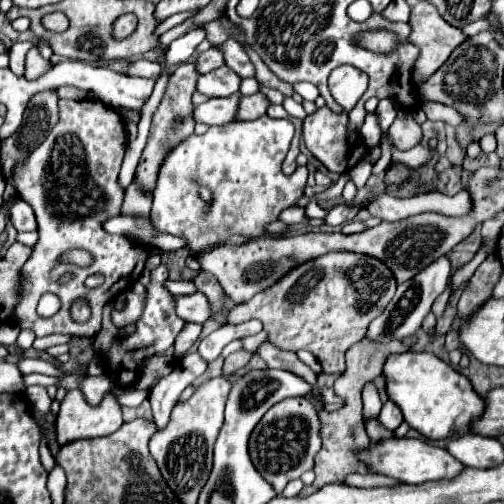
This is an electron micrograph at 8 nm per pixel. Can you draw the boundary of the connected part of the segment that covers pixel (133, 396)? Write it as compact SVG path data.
M129 389L129 391L121 393L121 395L115 393L115 399L117 399L117 403L119 403L121 407L137 407L137 405L141 405L141 403L147 399L147 395L149 395L147 391Z

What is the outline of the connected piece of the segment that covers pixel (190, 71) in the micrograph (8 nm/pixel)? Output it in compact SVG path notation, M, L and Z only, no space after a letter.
M183 63L179 65L171 75L169 75L169 83L167 83L167 89L165 89L165 95L153 115L153 121L151 121L151 133L149 133L149 141L147 141L147 147L141 155L141 161L139 161L139 167L137 167L137 173L135 173L135 179L147 189L147 191L153 191L155 187L155 181L157 181L157 173L159 173L159 165L161 161L165 159L165 155L175 147L179 145L183 139L187 139L191 133L193 133L193 103L191 103L191 95L195 91L195 81L197 79L197 73L195 73L195 65L193 63Z

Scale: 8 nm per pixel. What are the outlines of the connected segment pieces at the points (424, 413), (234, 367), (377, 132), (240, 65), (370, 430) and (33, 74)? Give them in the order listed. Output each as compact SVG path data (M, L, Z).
M407 351L401 355L389 355L383 363L383 377L387 397L401 409L407 423L429 439L469 433L469 425L483 411L483 401L473 391L469 379L433 353Z
M243 349L232 353L229 357L225 357L223 375L231 375L231 373L235 373L235 371L243 369L243 367L247 365L247 361L250 361L251 357L252 353Z
M371 113L365 117L365 123L361 127L361 137L367 143L367 147L377 147L381 141L381 129L377 125L377 113Z
M227 39L225 43L217 45L217 49L225 55L225 65L233 69L239 77L253 77L255 69L245 53L245 49L237 43L237 39Z
M371 419L371 423L367 423L365 427L367 427L367 435L369 435L369 439L371 439L371 441L383 439L385 435L387 435L387 437L391 437L391 435L393 435L393 433L385 431L385 429L379 425L379 421L377 421L377 419Z
M31 47L29 53L27 53L27 59L25 59L25 77L27 79L37 79L45 71L49 71L49 69L51 69L51 61L45 61L39 55L39 49L37 47Z

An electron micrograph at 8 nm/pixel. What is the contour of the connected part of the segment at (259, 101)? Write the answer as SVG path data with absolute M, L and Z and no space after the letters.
M255 93L249 97L241 95L241 103L237 109L237 121L251 121L251 119L259 119L261 115L265 115L269 107L269 99L263 93Z

